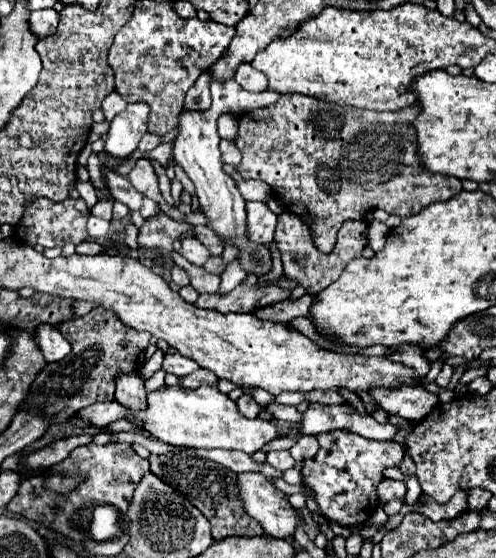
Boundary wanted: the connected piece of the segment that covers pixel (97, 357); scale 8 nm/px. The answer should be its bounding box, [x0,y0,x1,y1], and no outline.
[19,306,151,424]

